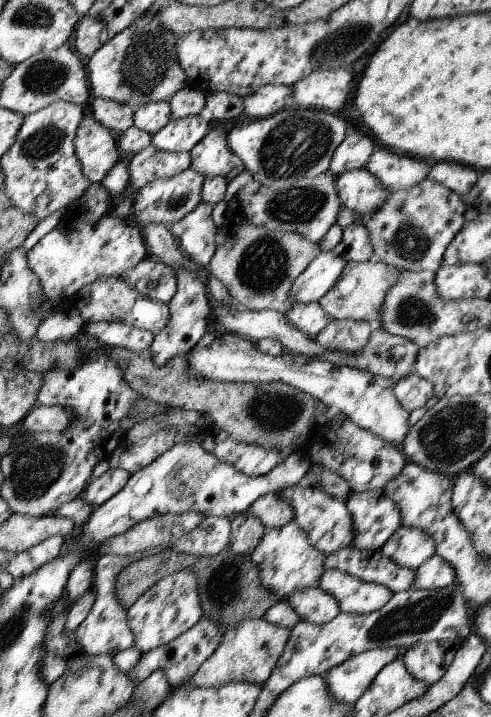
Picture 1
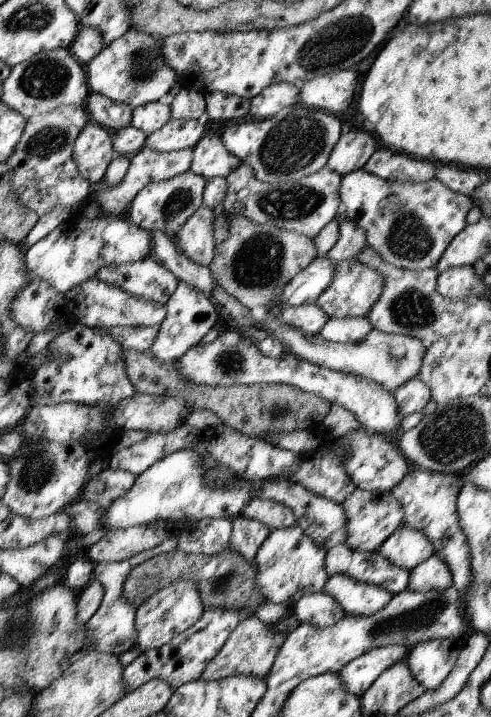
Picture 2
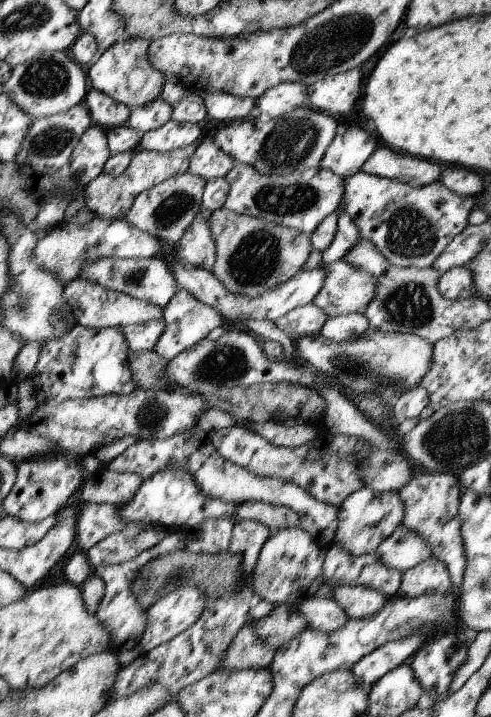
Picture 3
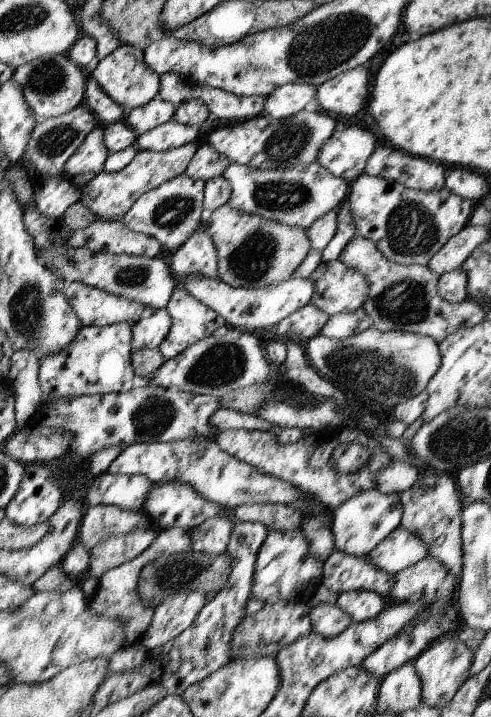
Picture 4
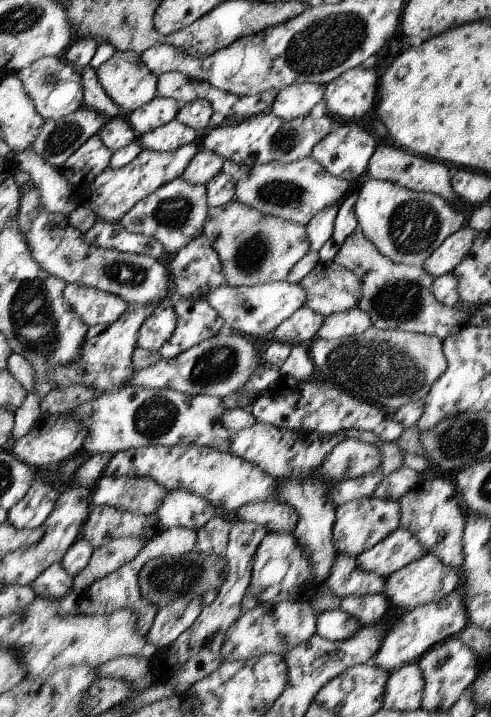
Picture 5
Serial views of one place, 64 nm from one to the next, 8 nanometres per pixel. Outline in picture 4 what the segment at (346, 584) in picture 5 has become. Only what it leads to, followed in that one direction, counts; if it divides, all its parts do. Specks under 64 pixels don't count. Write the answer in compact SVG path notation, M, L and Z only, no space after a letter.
M335 548L323 564L321 584L324 584L328 590L332 590L336 594L365 590L377 592L388 599L390 588L394 586L394 575L388 574L384 570L376 570L376 566L372 566L365 556L349 555Z

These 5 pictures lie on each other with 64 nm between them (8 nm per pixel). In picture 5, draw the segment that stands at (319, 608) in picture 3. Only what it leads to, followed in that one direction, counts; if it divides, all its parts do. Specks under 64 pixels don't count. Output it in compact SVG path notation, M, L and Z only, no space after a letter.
M342 609L323 611L316 615L316 634L331 641L348 640L362 624Z

